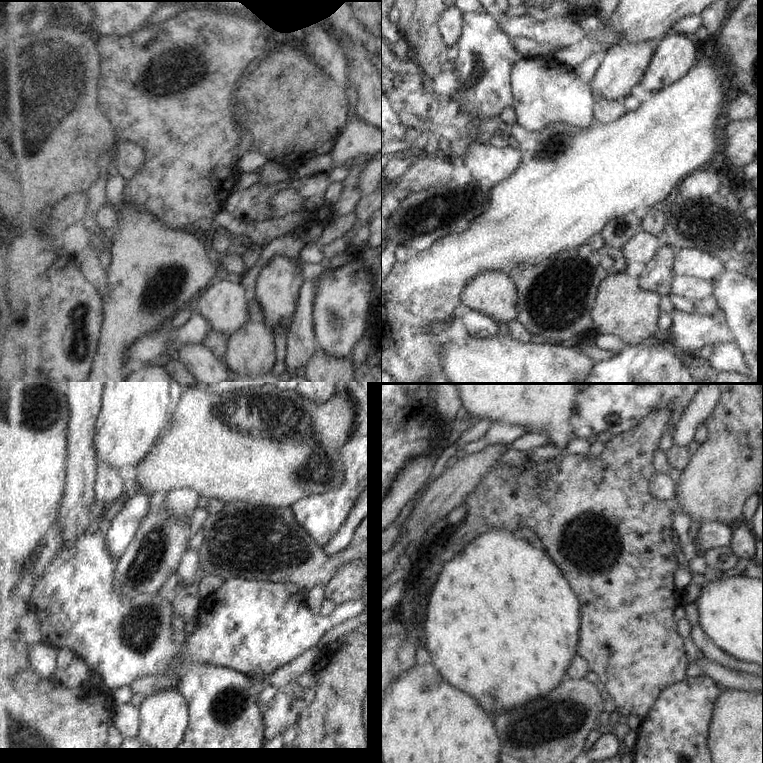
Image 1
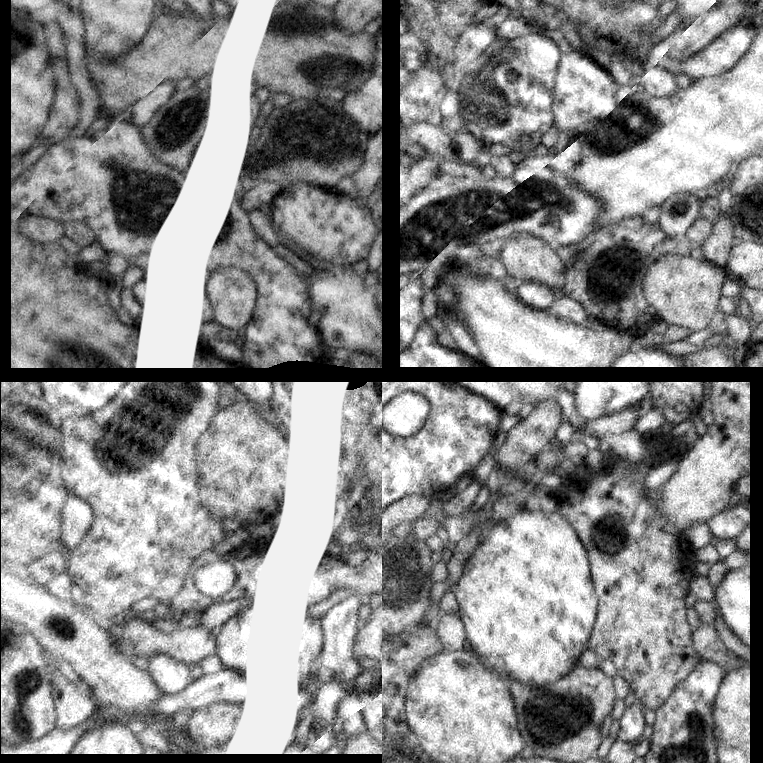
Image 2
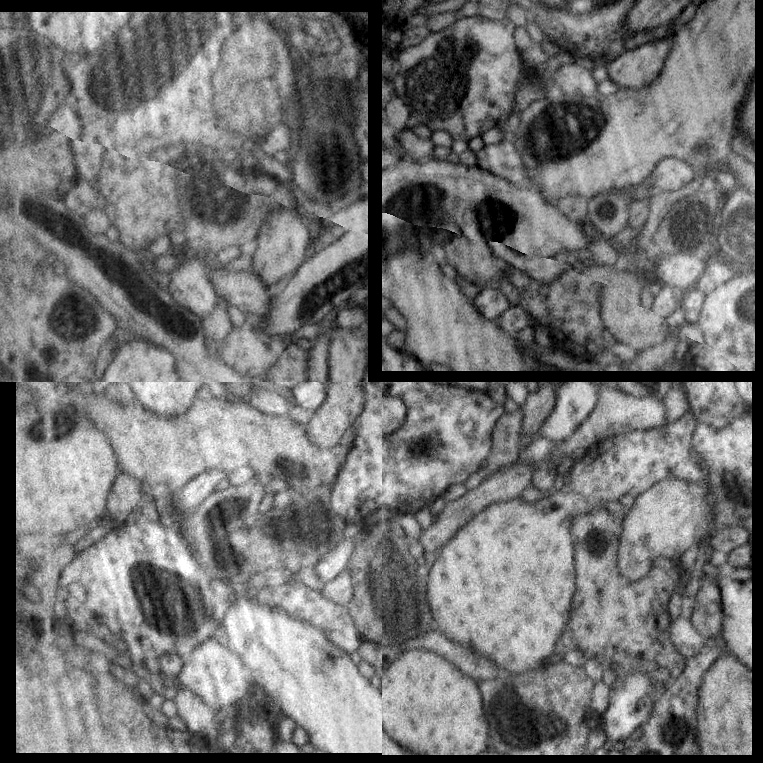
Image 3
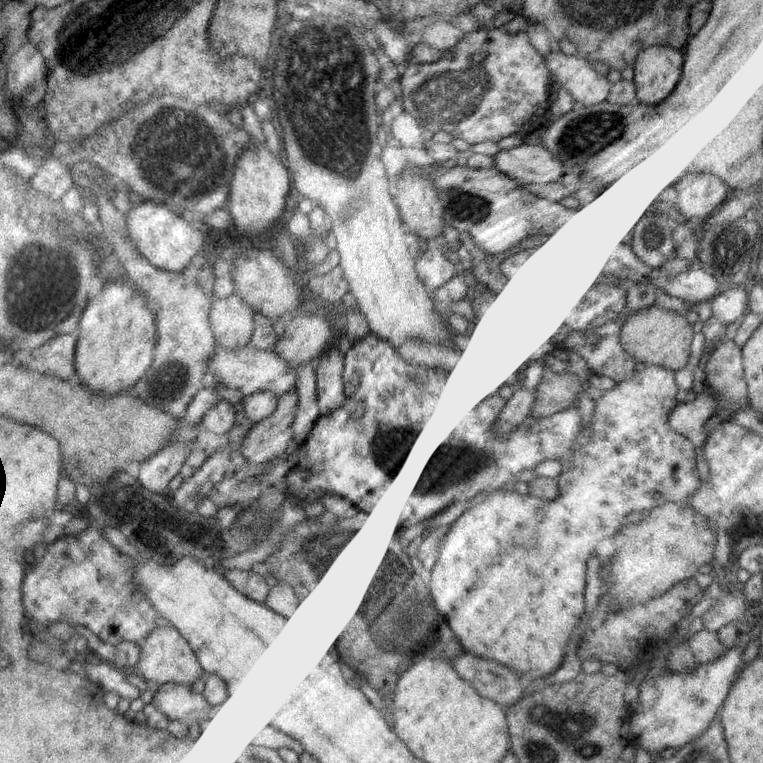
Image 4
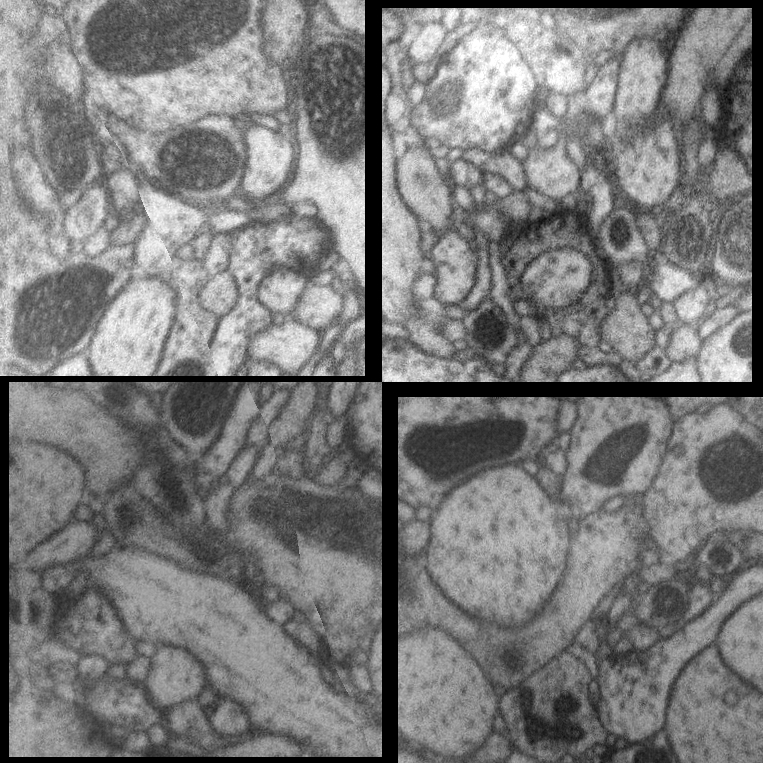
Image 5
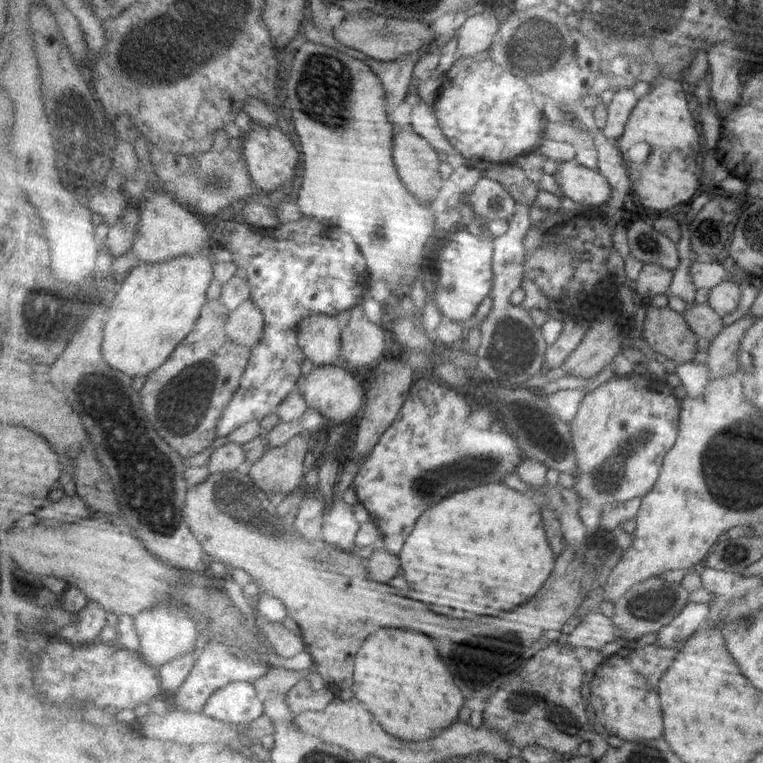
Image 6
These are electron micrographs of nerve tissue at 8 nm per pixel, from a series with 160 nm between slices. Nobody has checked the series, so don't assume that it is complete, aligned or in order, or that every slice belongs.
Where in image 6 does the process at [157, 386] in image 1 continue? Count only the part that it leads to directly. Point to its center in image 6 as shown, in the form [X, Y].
[157, 308]

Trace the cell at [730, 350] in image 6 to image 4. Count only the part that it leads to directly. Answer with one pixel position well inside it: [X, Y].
[689, 418]

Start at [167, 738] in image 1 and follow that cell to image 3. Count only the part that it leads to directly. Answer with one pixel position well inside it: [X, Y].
[216, 672]

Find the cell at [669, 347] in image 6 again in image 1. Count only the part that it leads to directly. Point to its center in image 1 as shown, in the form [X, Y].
[623, 308]

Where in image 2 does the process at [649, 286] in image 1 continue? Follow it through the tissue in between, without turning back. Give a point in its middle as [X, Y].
[717, 251]

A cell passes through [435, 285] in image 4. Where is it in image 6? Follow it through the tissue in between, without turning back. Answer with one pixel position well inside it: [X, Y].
[466, 266]

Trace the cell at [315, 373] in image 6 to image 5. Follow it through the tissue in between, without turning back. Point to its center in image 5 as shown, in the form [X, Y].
[290, 344]

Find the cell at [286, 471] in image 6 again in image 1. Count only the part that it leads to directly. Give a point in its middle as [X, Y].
[333, 381]

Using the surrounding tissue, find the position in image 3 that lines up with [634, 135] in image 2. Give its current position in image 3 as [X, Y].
[564, 140]

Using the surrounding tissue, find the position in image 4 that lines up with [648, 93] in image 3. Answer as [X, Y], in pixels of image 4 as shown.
[668, 95]

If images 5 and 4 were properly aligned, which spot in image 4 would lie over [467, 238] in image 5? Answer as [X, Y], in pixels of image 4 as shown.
[446, 220]

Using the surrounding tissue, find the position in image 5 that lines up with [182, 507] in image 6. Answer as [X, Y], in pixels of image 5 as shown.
[202, 517]

